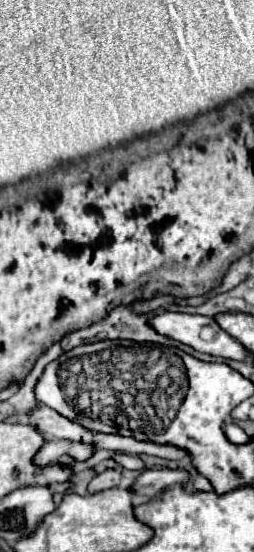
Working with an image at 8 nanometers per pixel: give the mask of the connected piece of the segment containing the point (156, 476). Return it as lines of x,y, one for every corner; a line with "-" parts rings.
145,469
129,487
135,495
135,499
147,501
149,497
157,497
157,493
169,485
185,483
187,471
173,471
173,469

